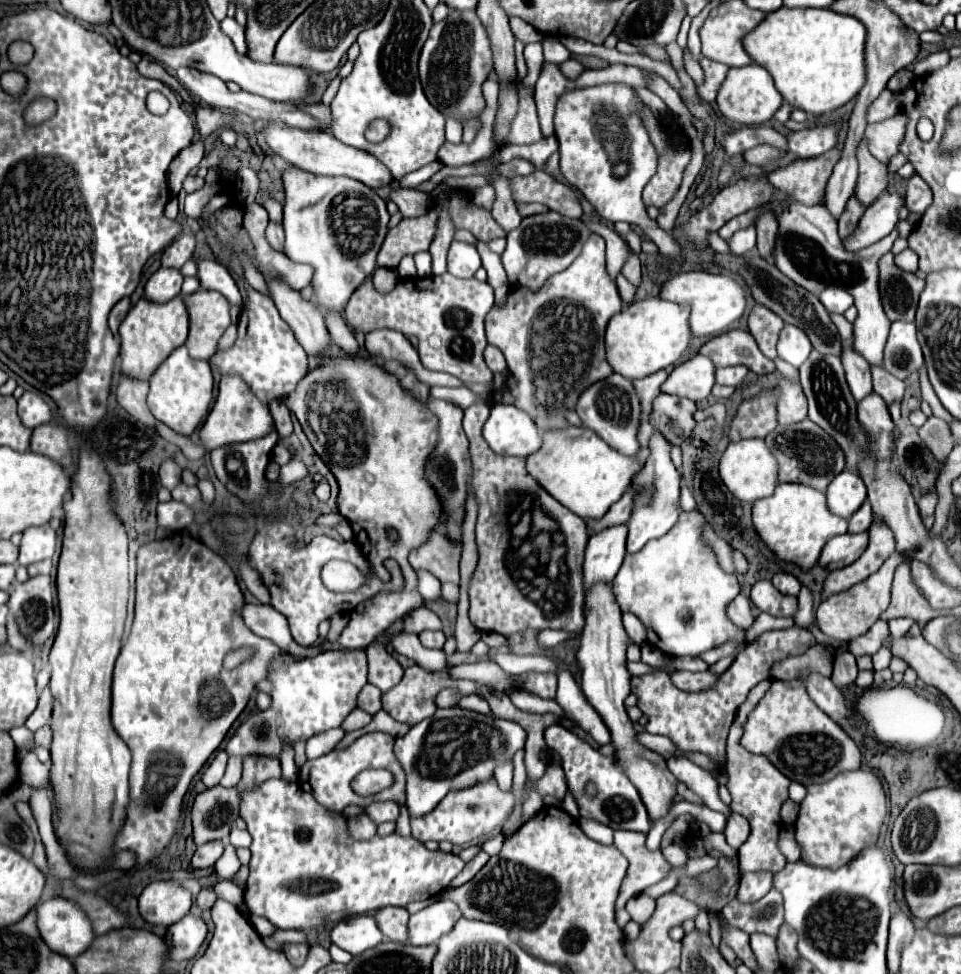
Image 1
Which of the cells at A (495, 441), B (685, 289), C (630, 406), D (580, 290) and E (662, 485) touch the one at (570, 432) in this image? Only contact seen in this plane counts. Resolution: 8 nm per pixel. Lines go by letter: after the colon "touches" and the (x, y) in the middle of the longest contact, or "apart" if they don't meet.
A: touches (540, 446)
B: apart
C: touches (608, 442)
D: touches (554, 428)
E: touches (636, 474)

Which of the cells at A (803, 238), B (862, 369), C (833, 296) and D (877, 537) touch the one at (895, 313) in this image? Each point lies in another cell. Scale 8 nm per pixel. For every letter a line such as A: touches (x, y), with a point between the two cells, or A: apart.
A: touches (878, 288)
B: apart
C: apart
D: apart

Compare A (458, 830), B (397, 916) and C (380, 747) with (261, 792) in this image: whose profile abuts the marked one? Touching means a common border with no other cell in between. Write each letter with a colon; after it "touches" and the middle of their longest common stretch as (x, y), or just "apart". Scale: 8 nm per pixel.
A: touches (416, 839)
B: touches (386, 906)
C: touches (318, 801)

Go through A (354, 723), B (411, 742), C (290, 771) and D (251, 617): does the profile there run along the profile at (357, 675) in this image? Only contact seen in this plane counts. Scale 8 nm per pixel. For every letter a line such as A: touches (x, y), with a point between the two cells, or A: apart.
A: touches (348, 715)
B: apart
C: touches (284, 748)
D: touches (307, 657)

